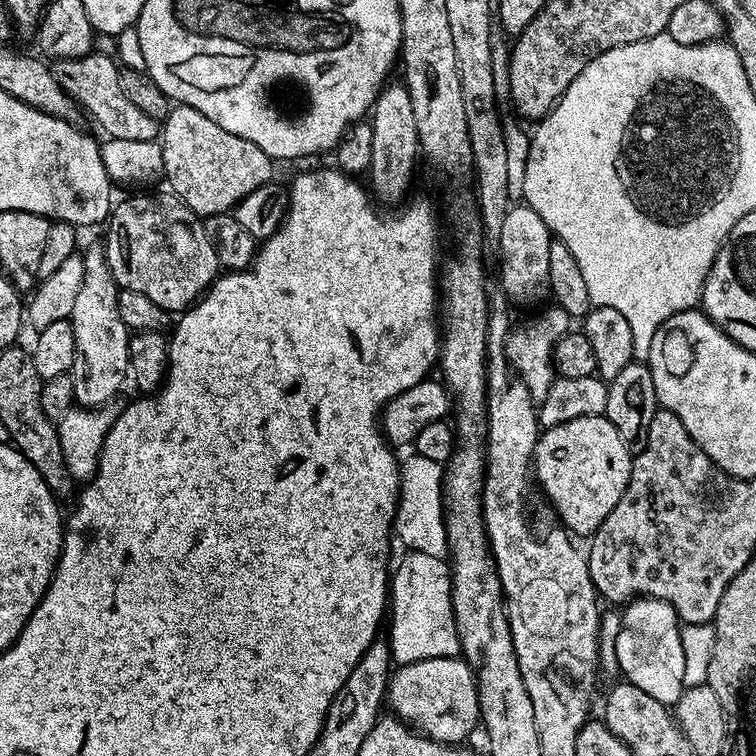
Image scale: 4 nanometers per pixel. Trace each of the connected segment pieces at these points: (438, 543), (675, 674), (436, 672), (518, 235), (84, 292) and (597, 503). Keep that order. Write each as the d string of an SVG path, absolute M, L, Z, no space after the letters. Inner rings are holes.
M410 454L400 467L400 500L396 507L393 524L394 534L409 551L429 554L440 559L448 548L448 532L444 520L444 473L445 467L430 458Z
M637 597L625 605L621 613L618 638L615 639L616 667L621 677L671 708L681 700L686 687L686 660L681 627L677 612L669 603L660 599Z
M455 656L399 665L388 681L386 704L405 724L440 744L459 745L480 724L476 675L467 660Z
M520 202L509 208L502 221L500 273L498 279L509 301L516 304L536 304L543 296L549 295L550 286L550 246L554 237L552 231L538 218L538 214L527 204Z
M99 243L82 252L86 274L82 274L82 286L74 301L71 314L74 330L76 357L70 373L74 382L74 398L81 408L99 408L107 405L120 392L124 380L129 379L128 341L130 330L118 314L118 294L121 287L112 276L108 259Z
M607 416L578 417L572 421L562 422L553 428L544 428L540 433L540 440L536 443L536 453L532 456L534 465L534 480L542 491L548 495L554 511L560 515L560 520L572 532L584 538L602 526L606 514L618 506L618 498L626 490L630 482L633 453L628 451L626 442L622 442L618 430L608 420Z

